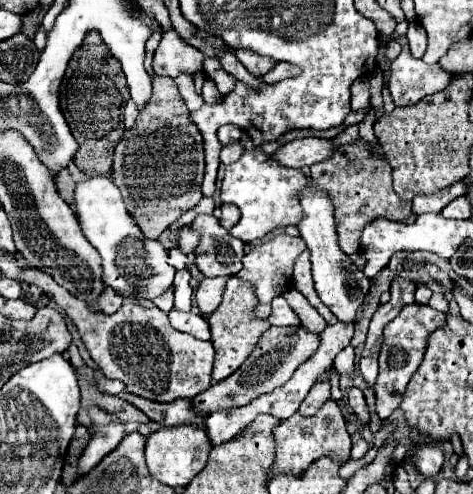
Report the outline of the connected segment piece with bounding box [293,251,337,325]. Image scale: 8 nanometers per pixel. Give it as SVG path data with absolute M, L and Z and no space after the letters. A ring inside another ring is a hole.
M303 251L297 257L297 261L295 261L295 267L293 267L293 287L297 287L307 297L307 301L323 315L323 319L329 325L333 325L337 321L335 315L321 303L321 299L315 293L315 287L311 283L311 261L307 259L307 251Z

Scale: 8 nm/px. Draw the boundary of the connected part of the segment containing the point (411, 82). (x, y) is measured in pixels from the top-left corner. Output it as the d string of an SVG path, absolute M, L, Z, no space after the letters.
M401 39L401 47L401 55L391 63L391 97L395 105L415 105L425 95L439 93L451 85L451 79L455 77L453 73L415 59L409 51L407 39Z

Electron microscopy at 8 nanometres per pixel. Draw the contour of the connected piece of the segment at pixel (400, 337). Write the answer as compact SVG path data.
M419 303L405 305L399 317L395 317L391 323L385 325L385 339L379 353L379 377L373 387L375 397L377 397L377 415L381 421L385 421L399 407L411 375L417 371L417 367L423 361L429 335L445 325L447 325L445 313L435 311L429 305L419 305Z

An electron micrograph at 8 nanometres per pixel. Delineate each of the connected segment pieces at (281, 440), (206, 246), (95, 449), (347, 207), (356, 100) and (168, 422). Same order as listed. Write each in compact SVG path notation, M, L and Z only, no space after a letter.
M331 399L313 417L303 417L301 413L295 413L293 417L281 421L281 425L275 427L275 441L277 441L277 455L275 455L275 465L271 469L271 477L281 471L291 475L303 475L315 459L325 455L343 463L349 459L351 451L351 439L345 429L341 407Z
M199 214L193 221L193 227L201 233L201 243L195 249L195 265L205 277L221 277L221 275L237 275L243 269L243 255L245 255L245 243L231 237L227 229L219 225L219 221L213 215Z
M93 407L89 415L95 425L95 429L93 429L95 435L91 437L89 445L85 447L85 451L79 459L81 475L91 471L113 447L117 447L117 443L123 439L123 431L125 431L125 425L119 423L115 415L109 415L97 407Z
M359 139L355 145L343 145L335 151L335 155L327 161L315 163L309 167L309 179L315 187L323 187L327 195L331 195L335 207L335 225L339 235L339 247L343 253L353 255L359 251L361 231L367 223L377 217L385 217L391 221L403 221L411 215L411 203L403 203L391 185L391 167L387 159L377 155L371 145Z
M357 79L351 87L351 109L359 111L365 107L369 107L369 83Z
M121 391L119 397L131 403L133 407L137 407L139 411L143 411L151 421L159 423L161 427L175 427L181 423L205 423L207 417L207 415L199 415L199 411L191 407L191 399L177 399L173 403L155 403L149 399L135 397L127 391Z

